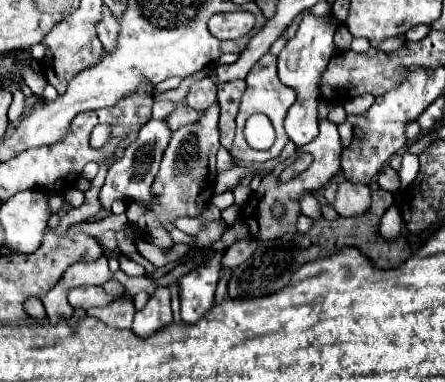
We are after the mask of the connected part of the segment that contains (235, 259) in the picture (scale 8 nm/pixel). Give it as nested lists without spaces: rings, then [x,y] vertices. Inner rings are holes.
[[[245,238],[235,242],[225,252],[222,259],[222,270],[235,269],[249,259],[257,247],[258,242],[253,238]]]

